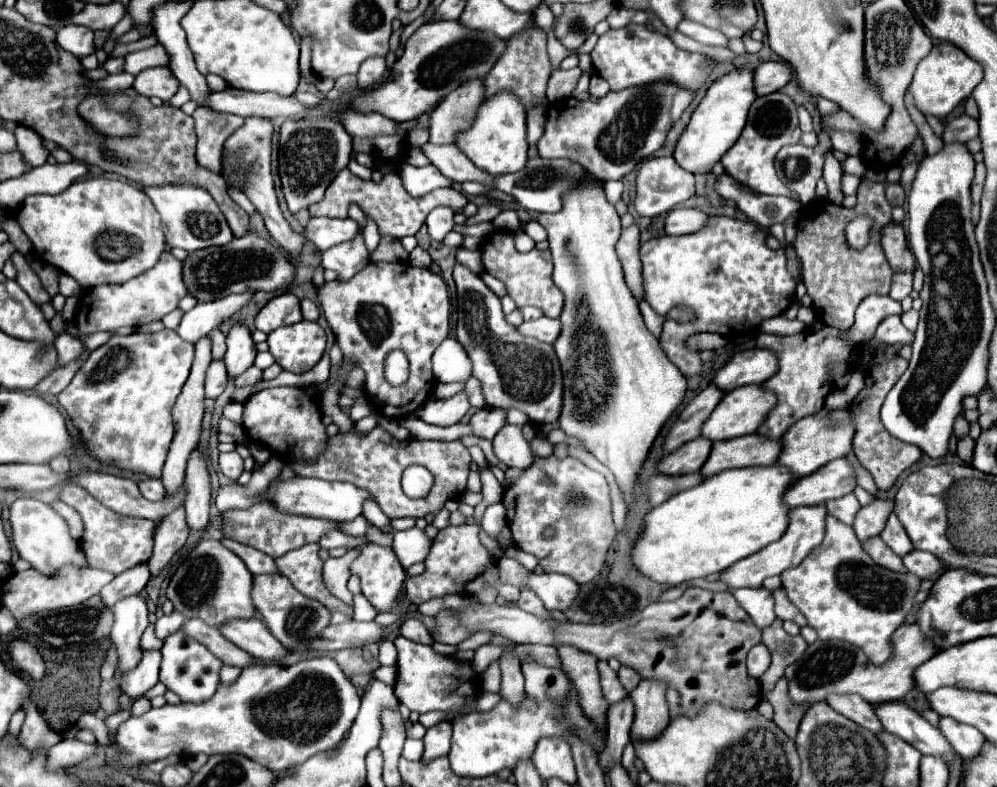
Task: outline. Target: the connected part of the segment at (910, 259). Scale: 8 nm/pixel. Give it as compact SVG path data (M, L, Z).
M890 222L886 228L882 228L882 250L886 254L888 264L892 270L914 270L914 254L908 248L904 228L896 222Z

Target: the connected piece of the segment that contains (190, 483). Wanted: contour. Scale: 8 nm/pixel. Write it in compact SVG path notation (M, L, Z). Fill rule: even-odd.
M194 450L188 468L186 468L186 480L188 498L186 498L186 524L190 530L202 532L208 526L208 508L210 508L210 476L204 462L204 456Z

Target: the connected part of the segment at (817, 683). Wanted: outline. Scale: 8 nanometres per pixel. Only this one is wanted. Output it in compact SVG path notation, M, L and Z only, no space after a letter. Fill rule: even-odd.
M902 624L890 640L892 654L890 658L874 666L866 654L858 646L850 646L848 642L840 640L816 640L806 648L802 658L794 664L790 664L784 672L784 678L788 680L788 694L790 700L798 704L816 704L826 702L830 694L858 694L870 704L882 704L882 702L894 702L904 698L912 688L912 672L916 666L926 662L936 654L934 646L922 636L920 628L916 624Z

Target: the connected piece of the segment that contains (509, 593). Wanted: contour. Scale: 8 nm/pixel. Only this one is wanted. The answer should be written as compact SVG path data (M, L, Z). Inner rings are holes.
M462 524L462 526L448 526L438 532L438 536L432 542L432 548L424 560L426 570L420 576L410 576L404 586L406 600L412 604L422 604L434 596L444 594L472 594L478 592L482 586L492 584L500 590L500 596L504 596L508 602L516 602L520 596L520 590L510 584L498 582L498 568L496 560L488 554L488 550L478 540L478 526L476 524ZM492 566L492 574L484 574Z

